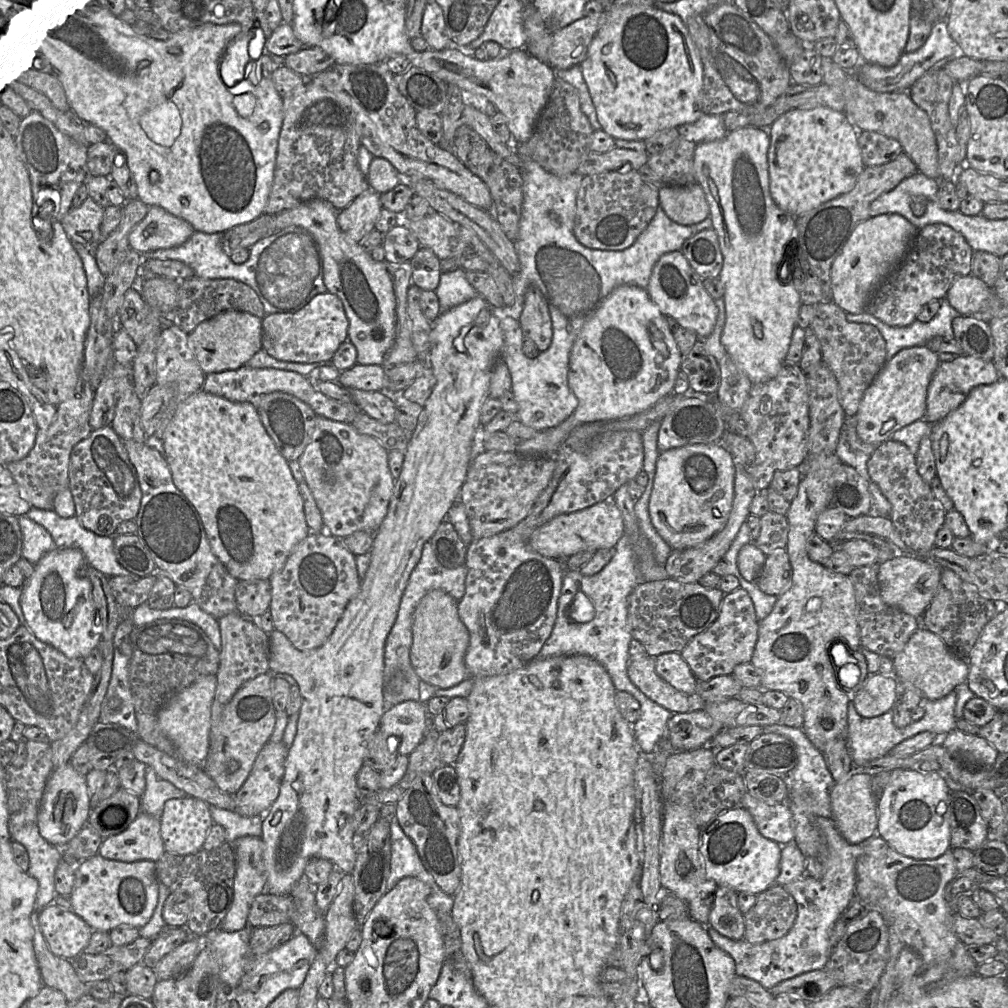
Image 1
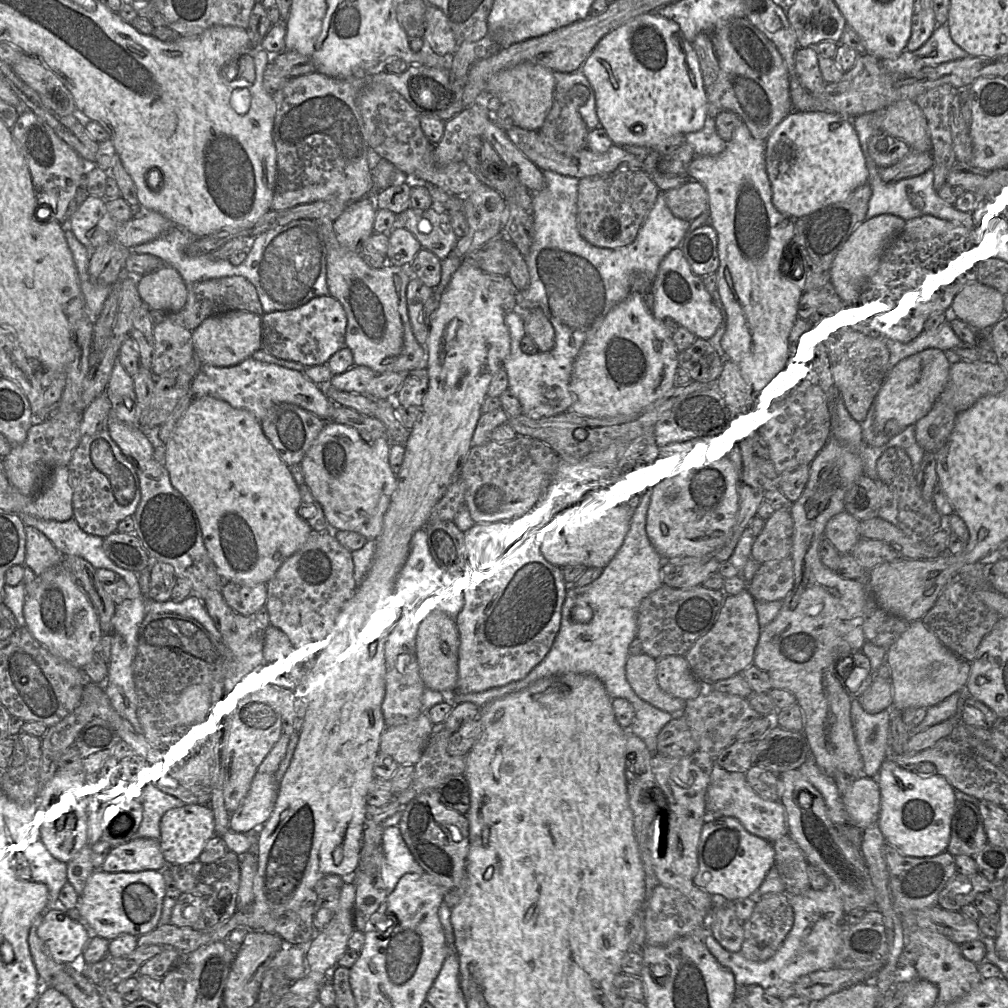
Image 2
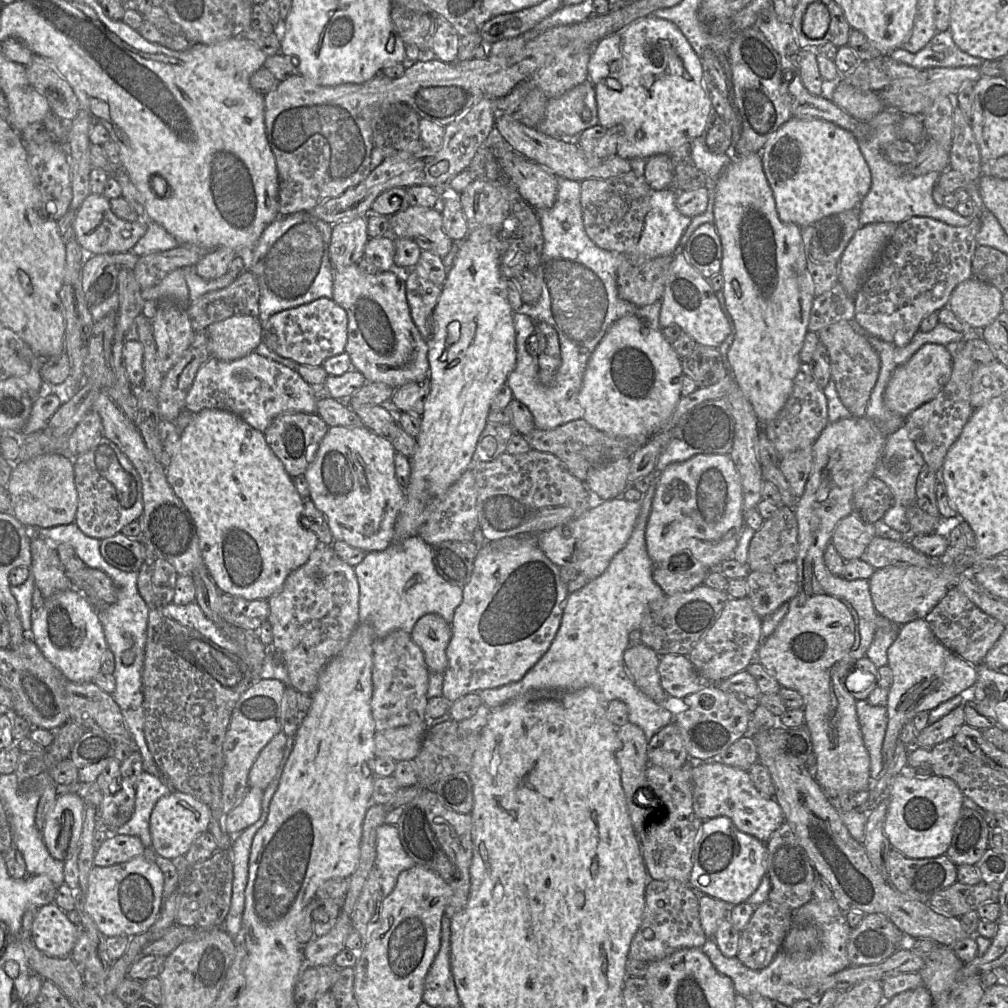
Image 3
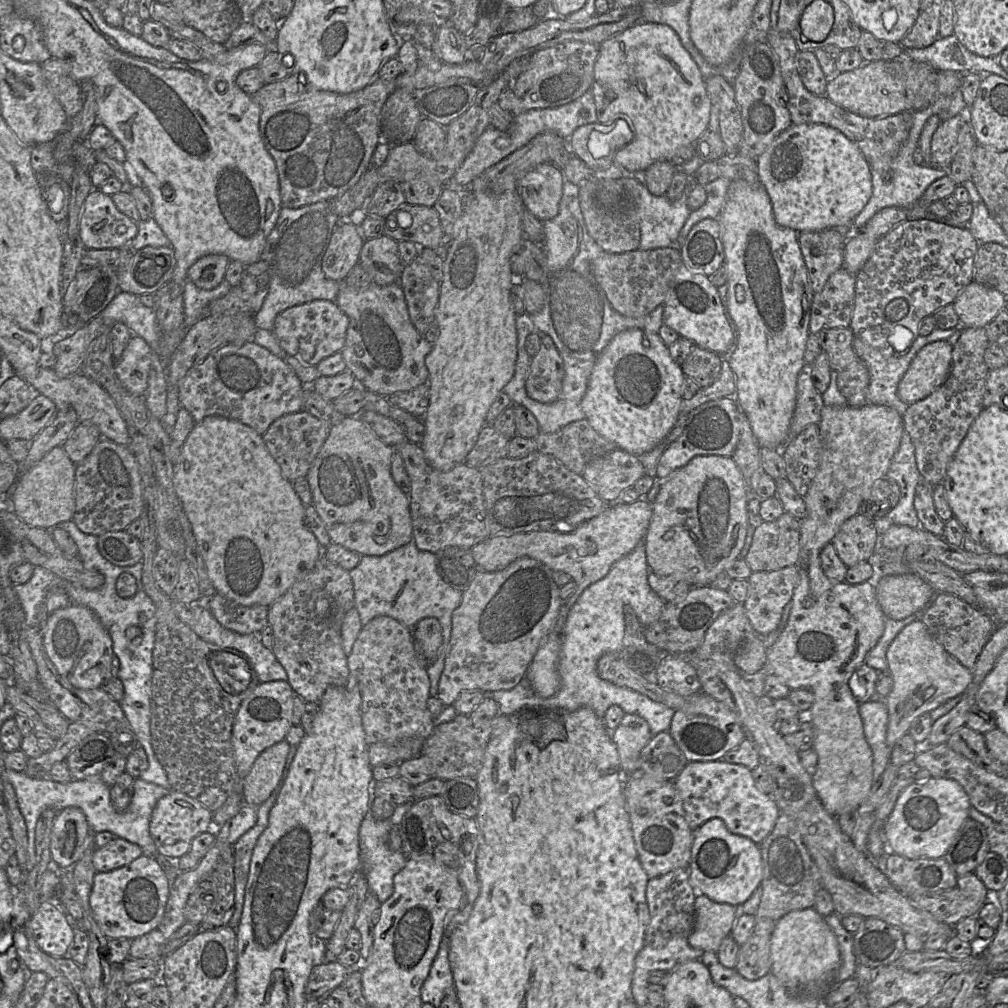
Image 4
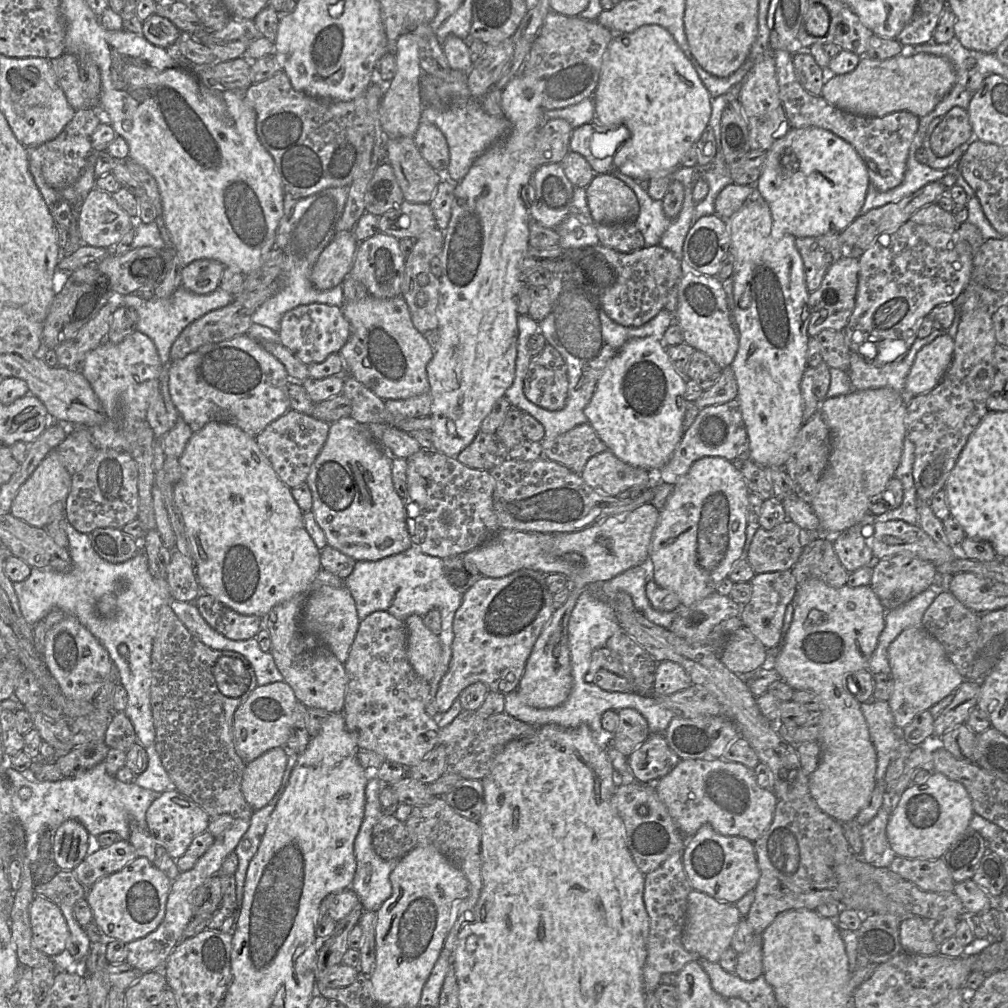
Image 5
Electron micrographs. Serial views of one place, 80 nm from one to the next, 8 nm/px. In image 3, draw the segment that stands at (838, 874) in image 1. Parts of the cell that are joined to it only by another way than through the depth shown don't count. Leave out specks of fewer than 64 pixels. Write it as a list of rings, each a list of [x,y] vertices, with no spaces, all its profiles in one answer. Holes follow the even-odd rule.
[[[814,897],[803,906],[793,911],[793,925],[813,925],[819,933],[819,944],[812,951],[788,952],[783,948],[771,963],[763,969],[752,970],[737,957],[725,957],[713,938],[707,938],[701,948],[708,956],[715,969],[731,978],[736,994],[749,1000],[755,993],[776,1000],[791,1007],[799,1000],[815,1000],[821,995],[822,982],[829,976],[850,966],[847,956],[847,942],[852,929],[846,921],[846,915],[834,898],[818,901]]]

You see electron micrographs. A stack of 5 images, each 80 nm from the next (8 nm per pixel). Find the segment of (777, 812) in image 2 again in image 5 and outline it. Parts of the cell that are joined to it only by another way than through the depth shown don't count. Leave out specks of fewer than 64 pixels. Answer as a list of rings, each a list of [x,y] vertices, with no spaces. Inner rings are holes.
[[[723,758],[681,759],[666,776],[657,780],[654,786],[676,827],[687,839],[702,825],[709,823],[721,835],[741,836],[754,843],[771,825],[778,801],[772,790],[758,785],[753,769],[741,763],[728,762]]]

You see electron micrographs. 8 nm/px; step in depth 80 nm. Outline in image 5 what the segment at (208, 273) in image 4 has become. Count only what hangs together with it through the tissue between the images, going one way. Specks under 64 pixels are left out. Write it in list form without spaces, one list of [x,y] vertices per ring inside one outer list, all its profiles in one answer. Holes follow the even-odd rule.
[[[216,260],[193,261],[182,269],[182,287],[198,295],[209,294],[219,287],[224,268]]]

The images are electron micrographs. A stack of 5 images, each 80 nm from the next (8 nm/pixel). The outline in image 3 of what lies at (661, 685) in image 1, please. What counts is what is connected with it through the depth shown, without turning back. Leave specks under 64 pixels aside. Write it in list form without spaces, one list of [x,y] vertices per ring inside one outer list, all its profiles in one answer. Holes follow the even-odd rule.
[[[645,644],[629,646],[624,652],[624,664],[634,684],[657,703],[669,696],[661,686],[658,666],[660,655]]]

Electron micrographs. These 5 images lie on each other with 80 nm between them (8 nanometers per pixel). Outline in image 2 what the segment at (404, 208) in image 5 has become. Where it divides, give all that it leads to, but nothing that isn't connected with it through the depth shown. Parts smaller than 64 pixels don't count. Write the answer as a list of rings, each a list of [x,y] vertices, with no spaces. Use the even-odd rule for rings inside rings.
[[[437,207],[426,210],[408,208],[397,215],[395,226],[409,230],[422,248],[430,250],[440,260],[449,256],[458,241],[449,214]]]

